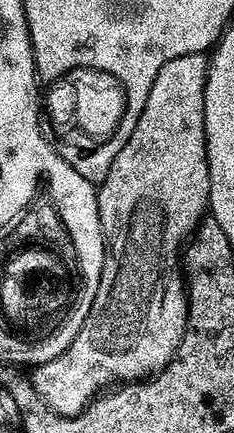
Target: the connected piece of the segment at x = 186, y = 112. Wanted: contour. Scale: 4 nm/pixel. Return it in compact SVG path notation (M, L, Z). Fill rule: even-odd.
M204 53L178 55L174 59L162 63L158 75L154 75L154 87L150 87L150 95L146 95L146 107L142 107L142 115L138 115L134 135L130 135L130 139L126 139L126 147L122 147L122 151L118 151L118 155L110 167L110 175L106 175L104 182L98 186L96 194L98 215L102 219L102 235L106 243L106 257L105 262L102 263L102 279L98 283L98 295L94 295L90 315L86 315L86 323L82 323L78 335L74 335L70 347L66 347L66 351L62 351L62 355L35 366L30 373L34 391L38 391L41 399L58 415L63 417L78 415L109 387L116 387L121 383L135 383L161 373L176 356L184 333L188 330L188 294L186 281L182 276L182 246L186 239L196 232L196 226L205 220L206 214L209 212L210 171L206 163L206 139L204 138L204 88L207 78L208 57Z

